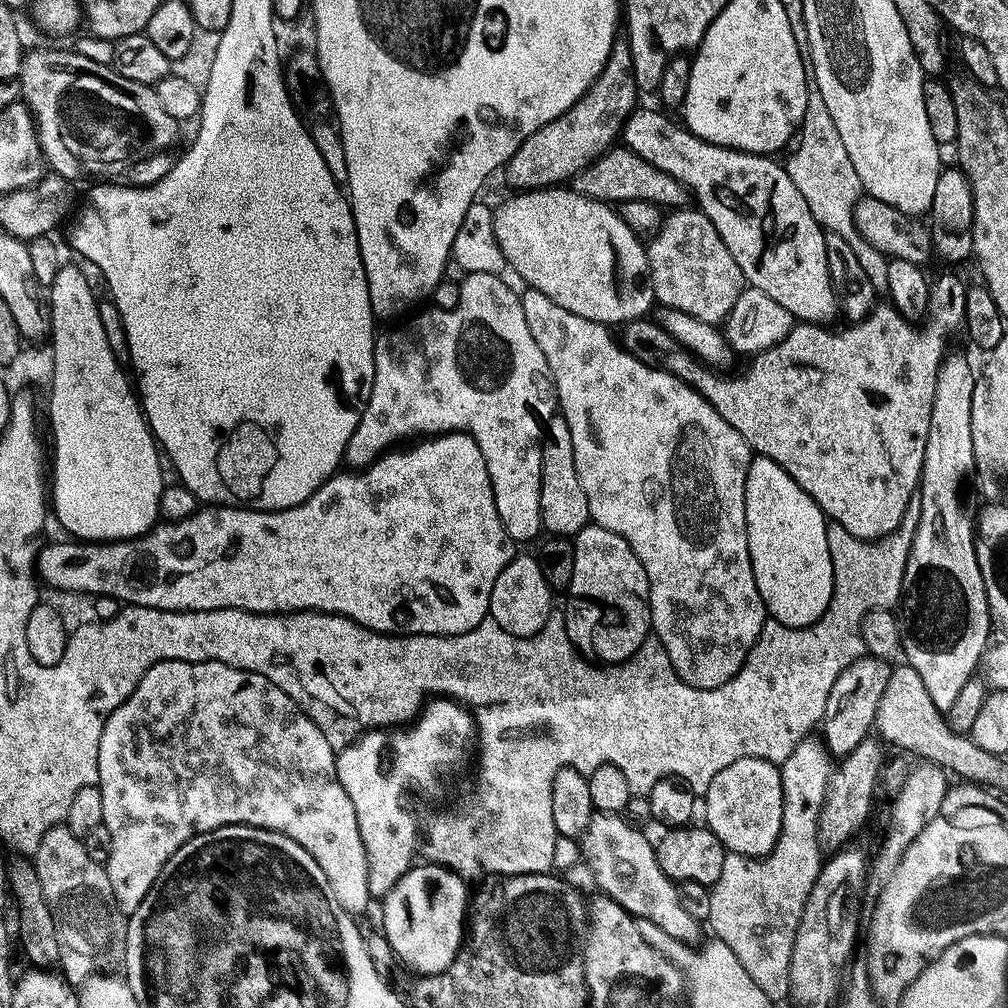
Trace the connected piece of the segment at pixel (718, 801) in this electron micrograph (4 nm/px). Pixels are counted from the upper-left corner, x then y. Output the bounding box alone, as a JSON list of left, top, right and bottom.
[704,759,784,859]

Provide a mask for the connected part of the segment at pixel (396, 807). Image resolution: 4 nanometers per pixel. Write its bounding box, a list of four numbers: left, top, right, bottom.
[336,698,477,898]

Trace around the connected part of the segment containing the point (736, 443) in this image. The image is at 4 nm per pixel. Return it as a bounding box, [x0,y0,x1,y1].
[522,291,770,690]

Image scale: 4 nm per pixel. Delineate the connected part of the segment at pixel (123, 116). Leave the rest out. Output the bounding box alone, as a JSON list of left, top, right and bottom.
[19,51,181,182]

